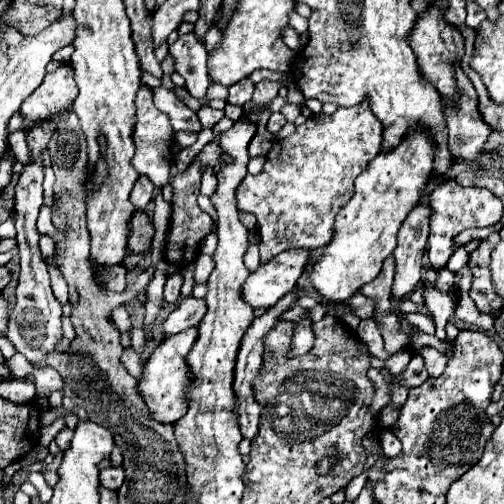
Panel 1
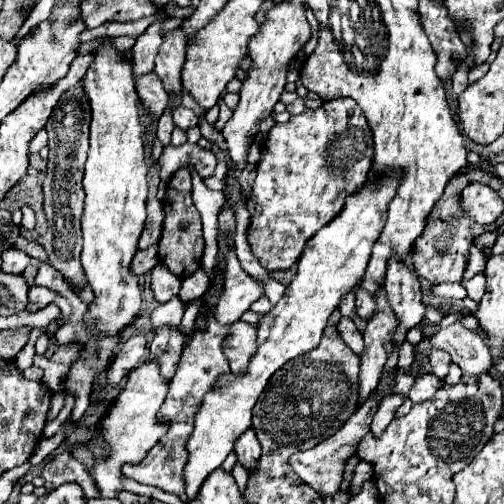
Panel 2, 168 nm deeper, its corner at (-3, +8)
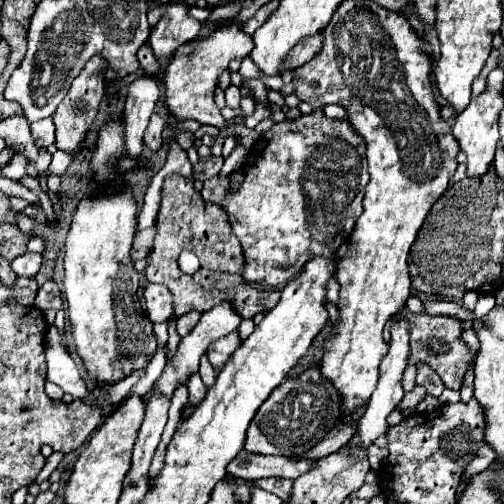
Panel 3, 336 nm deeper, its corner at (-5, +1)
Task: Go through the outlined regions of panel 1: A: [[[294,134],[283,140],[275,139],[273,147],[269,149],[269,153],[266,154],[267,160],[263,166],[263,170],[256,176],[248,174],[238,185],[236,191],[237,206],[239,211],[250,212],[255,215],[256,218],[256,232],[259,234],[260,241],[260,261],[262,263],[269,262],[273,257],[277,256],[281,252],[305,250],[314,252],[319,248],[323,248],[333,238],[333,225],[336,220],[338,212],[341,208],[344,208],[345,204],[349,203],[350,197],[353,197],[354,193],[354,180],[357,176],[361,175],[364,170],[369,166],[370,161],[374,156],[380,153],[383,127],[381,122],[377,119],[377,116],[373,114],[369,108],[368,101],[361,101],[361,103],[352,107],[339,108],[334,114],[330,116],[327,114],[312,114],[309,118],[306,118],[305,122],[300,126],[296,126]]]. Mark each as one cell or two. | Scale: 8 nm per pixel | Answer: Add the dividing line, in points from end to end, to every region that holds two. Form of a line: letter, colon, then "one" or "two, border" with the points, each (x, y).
A: one

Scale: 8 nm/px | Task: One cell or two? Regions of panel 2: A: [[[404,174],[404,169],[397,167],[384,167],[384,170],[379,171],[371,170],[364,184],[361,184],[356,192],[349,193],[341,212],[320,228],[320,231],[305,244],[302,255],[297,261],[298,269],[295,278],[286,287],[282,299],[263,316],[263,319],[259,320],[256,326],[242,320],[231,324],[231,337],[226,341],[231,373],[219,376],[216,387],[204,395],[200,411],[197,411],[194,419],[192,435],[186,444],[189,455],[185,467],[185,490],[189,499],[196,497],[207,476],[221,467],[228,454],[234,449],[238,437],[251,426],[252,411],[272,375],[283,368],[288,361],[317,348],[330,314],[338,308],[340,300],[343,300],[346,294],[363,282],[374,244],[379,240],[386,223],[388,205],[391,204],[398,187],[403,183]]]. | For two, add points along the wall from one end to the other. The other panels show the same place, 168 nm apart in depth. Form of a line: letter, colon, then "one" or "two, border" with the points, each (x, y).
A: two, border (257, 325), (255, 353), (249, 359), (244, 372), (239, 374), (231, 373)

